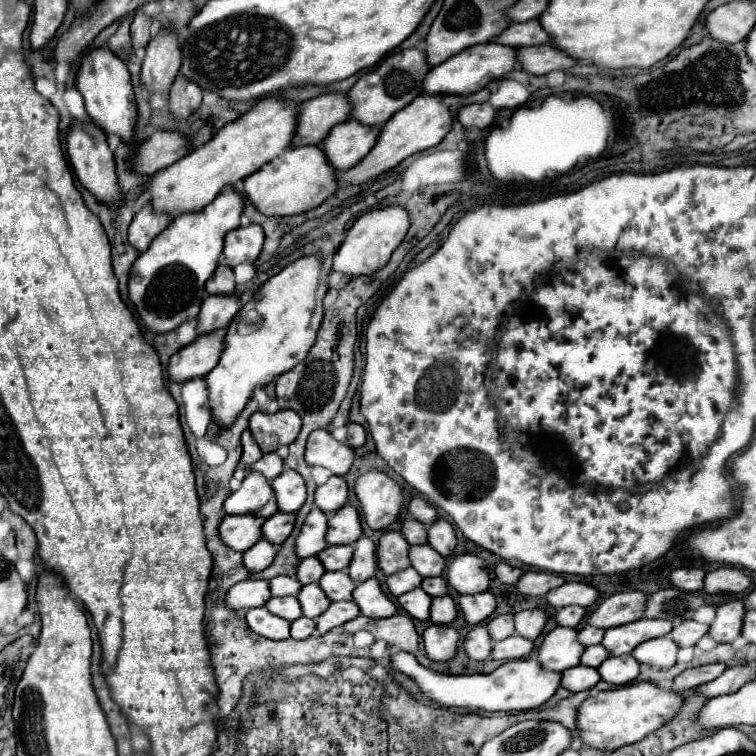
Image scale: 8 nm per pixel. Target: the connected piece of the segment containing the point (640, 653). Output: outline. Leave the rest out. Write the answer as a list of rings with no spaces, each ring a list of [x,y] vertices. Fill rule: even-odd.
[[[657,637],[657,639],[649,639],[641,645],[637,645],[631,655],[639,663],[647,663],[647,665],[653,665],[659,669],[669,669],[675,665],[677,651],[679,651],[677,643],[673,643],[669,637]]]

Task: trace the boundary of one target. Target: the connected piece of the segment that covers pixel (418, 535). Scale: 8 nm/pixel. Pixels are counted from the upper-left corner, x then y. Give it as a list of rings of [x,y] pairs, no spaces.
[[[407,517],[401,525],[401,533],[403,537],[407,539],[409,545],[421,545],[421,543],[427,543],[427,527],[411,517]]]

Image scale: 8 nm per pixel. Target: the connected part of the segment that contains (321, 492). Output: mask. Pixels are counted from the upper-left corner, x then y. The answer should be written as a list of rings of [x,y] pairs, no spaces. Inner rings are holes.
[[[331,477],[325,485],[317,487],[315,491],[315,505],[325,513],[331,515],[347,503],[347,483],[343,477]]]

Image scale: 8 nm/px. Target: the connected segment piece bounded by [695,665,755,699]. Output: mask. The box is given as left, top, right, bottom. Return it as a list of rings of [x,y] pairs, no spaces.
[[[737,665],[737,667],[725,669],[717,679],[703,683],[701,687],[695,687],[695,691],[707,699],[713,699],[719,695],[733,693],[753,679],[755,679],[755,665]]]

